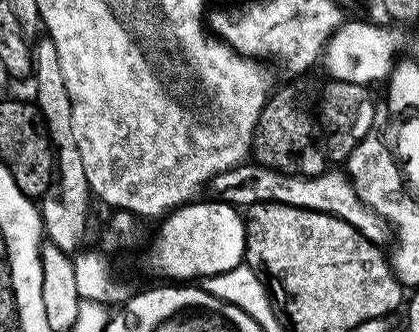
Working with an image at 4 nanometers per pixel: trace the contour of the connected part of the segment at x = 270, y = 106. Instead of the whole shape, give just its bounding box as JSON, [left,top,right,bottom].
[252,86,326,178]

